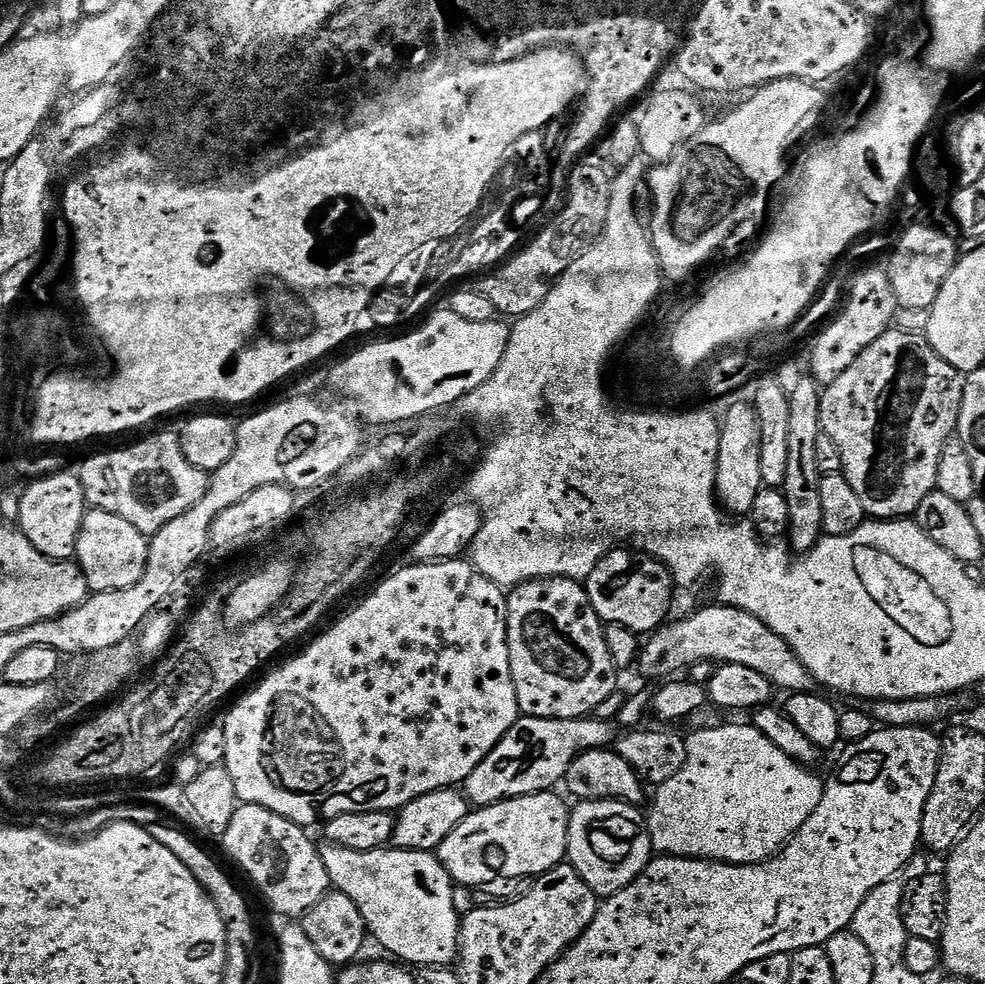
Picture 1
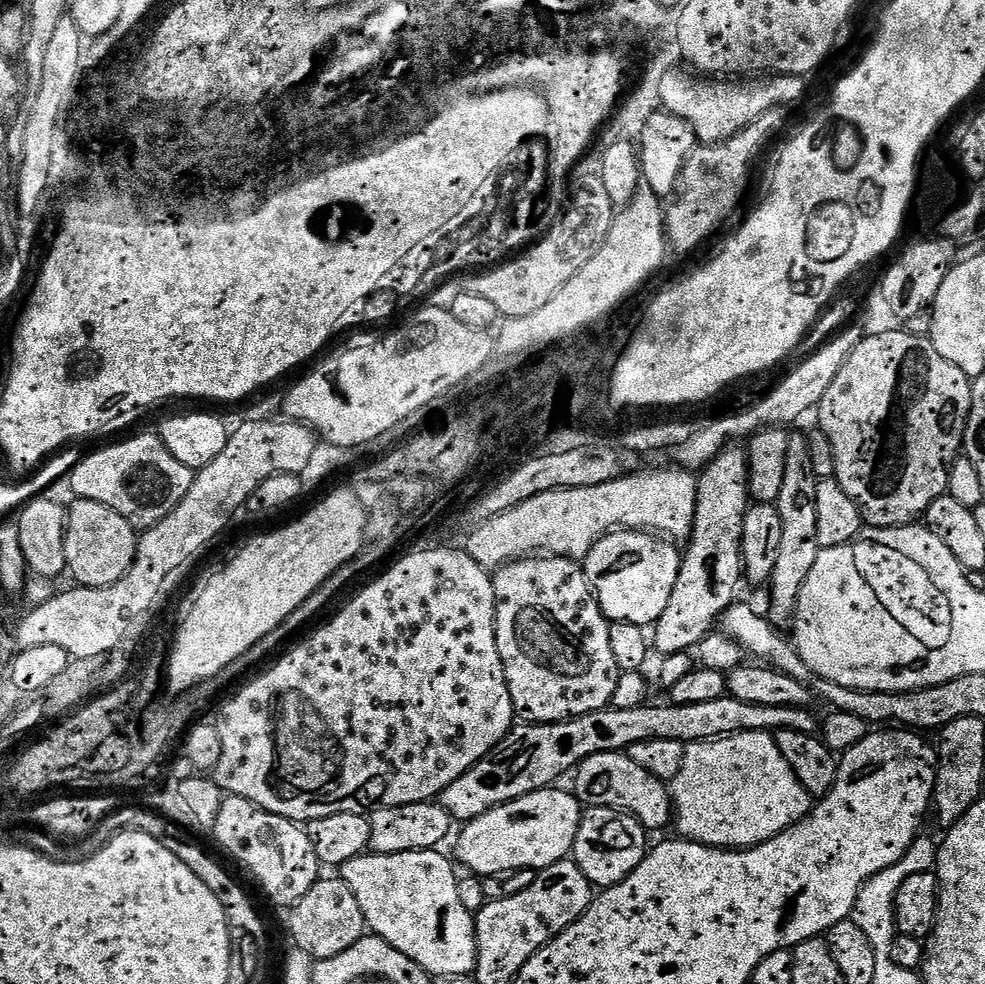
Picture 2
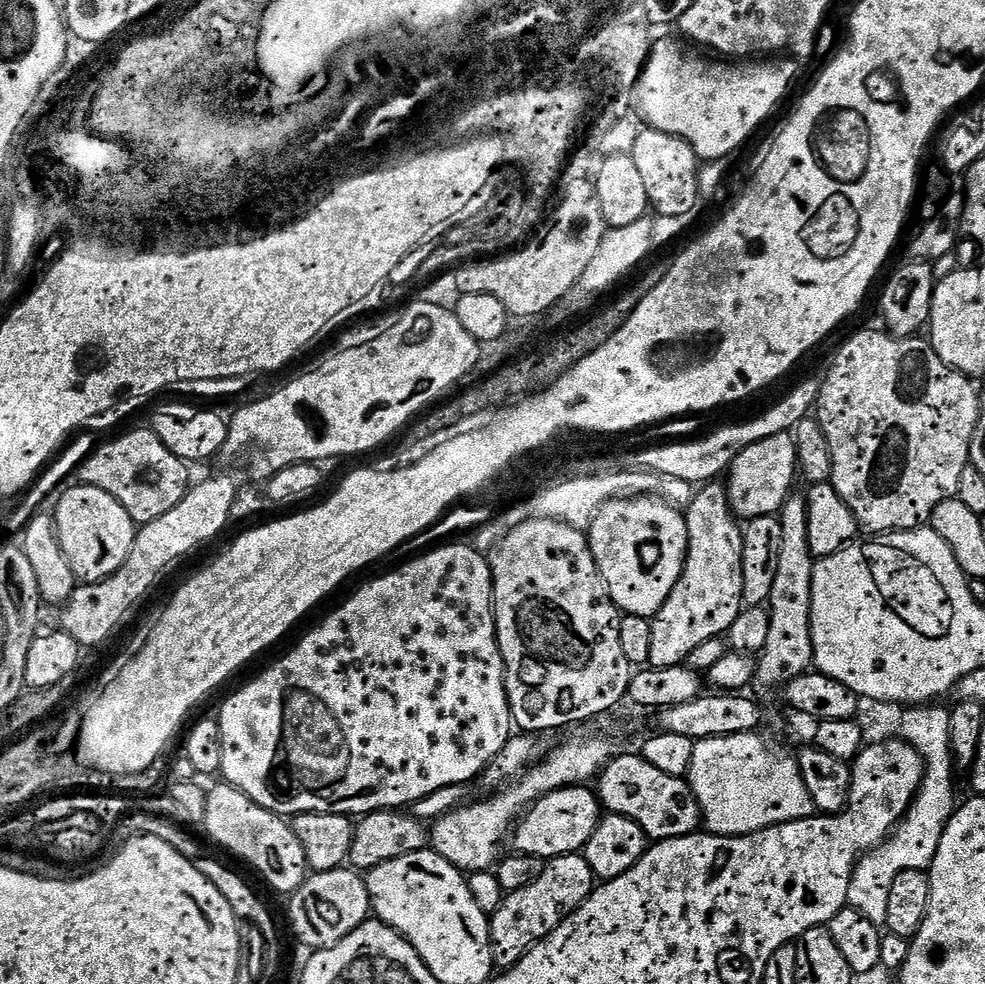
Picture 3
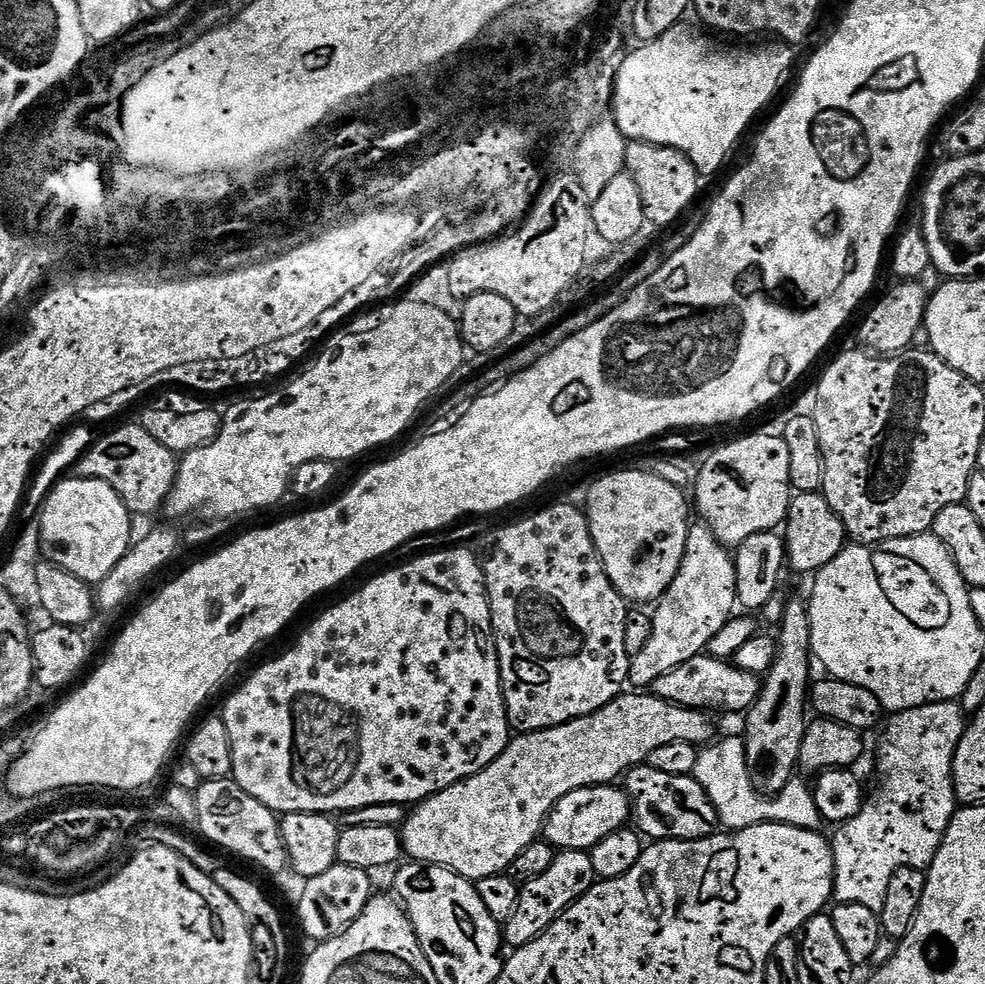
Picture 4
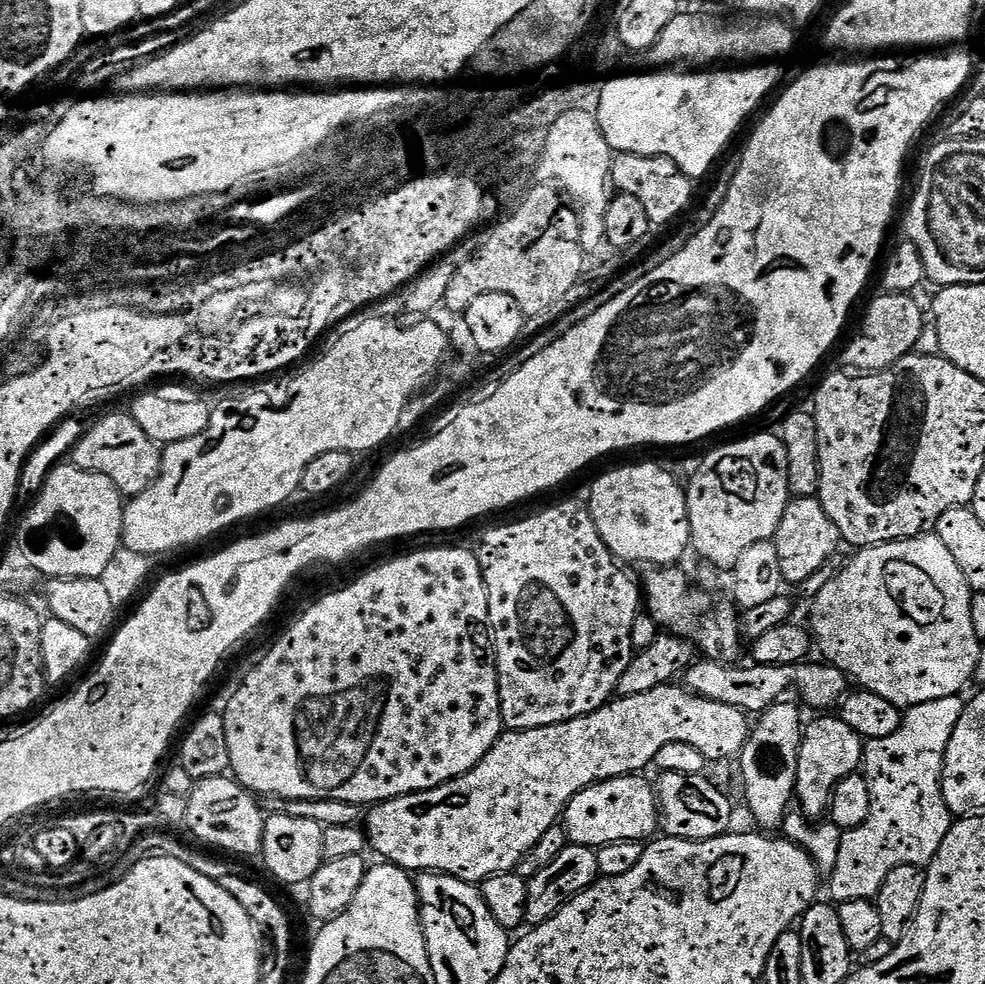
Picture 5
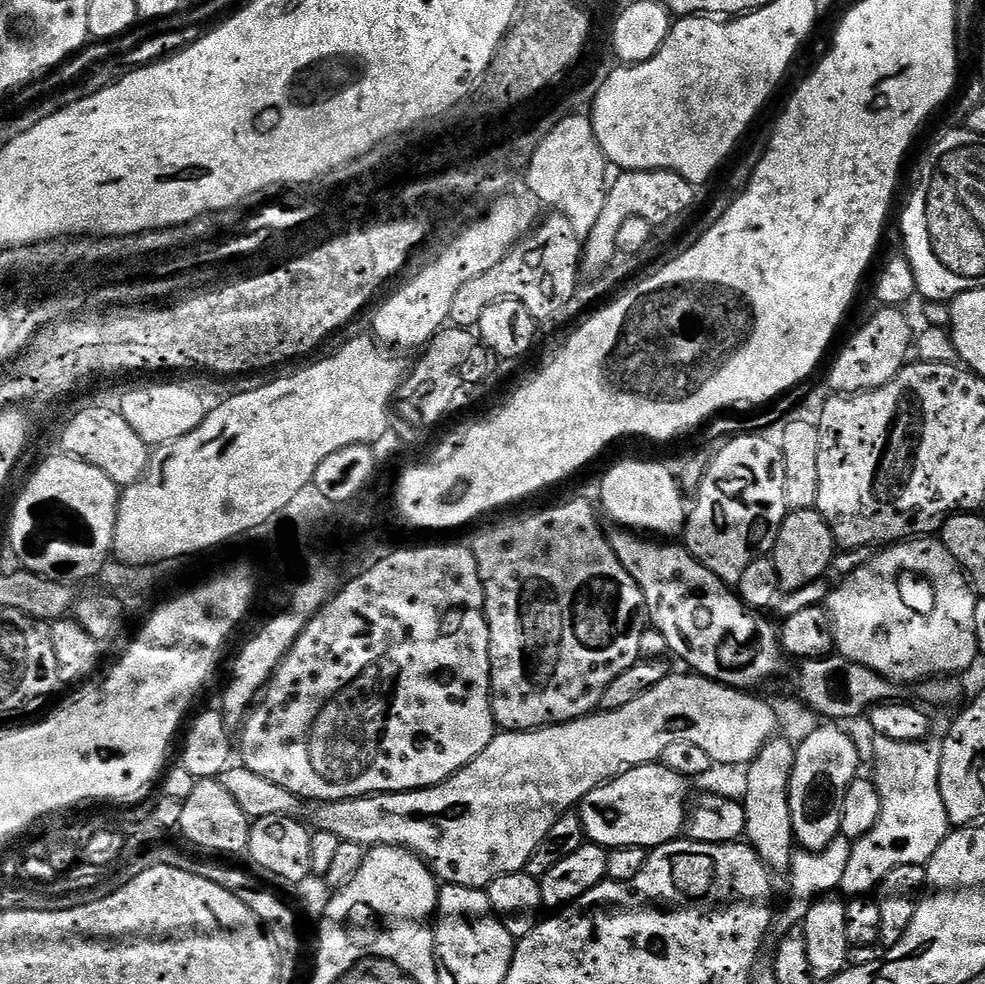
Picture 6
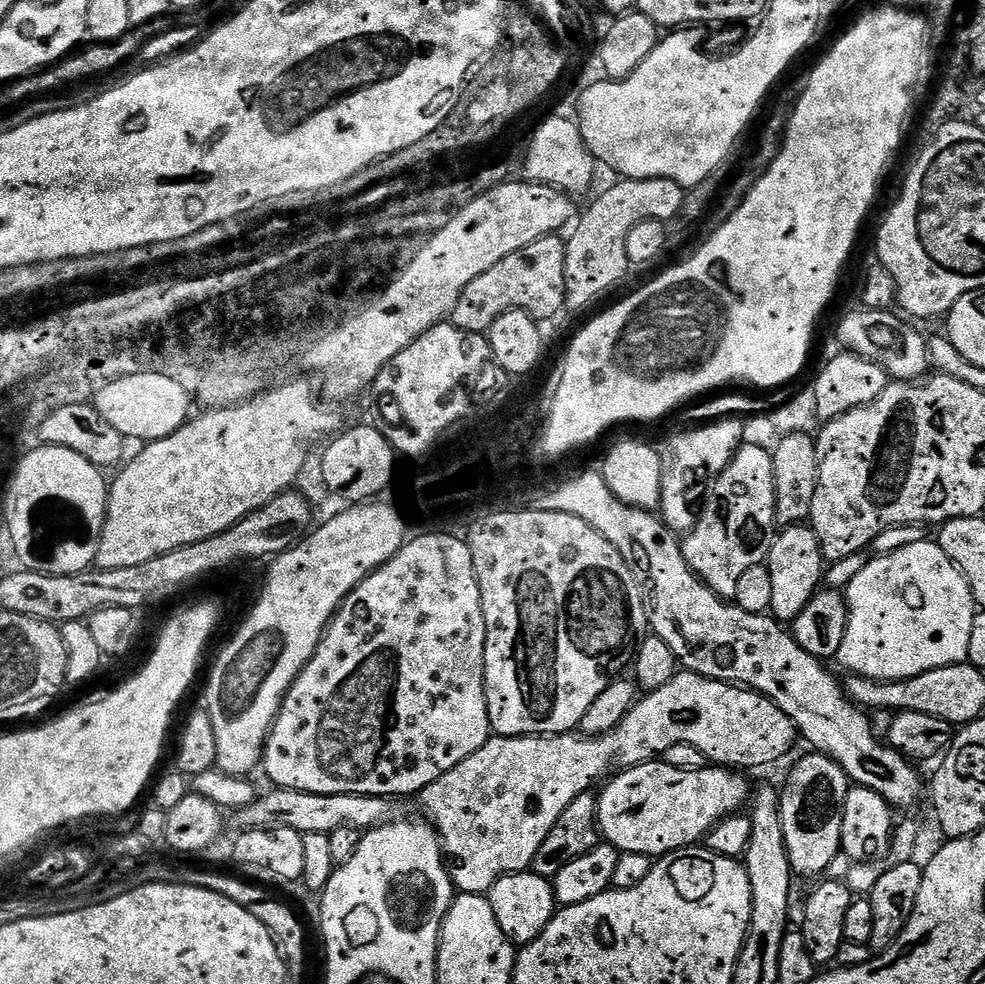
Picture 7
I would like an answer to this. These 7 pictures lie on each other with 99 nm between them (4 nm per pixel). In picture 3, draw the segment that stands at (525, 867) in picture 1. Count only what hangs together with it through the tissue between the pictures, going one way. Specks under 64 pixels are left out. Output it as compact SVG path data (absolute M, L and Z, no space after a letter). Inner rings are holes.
M569 786L546 794L517 819L510 844L522 856L537 856L550 861L556 856L571 856L583 853L594 830L598 830L602 819L600 797L588 786Z

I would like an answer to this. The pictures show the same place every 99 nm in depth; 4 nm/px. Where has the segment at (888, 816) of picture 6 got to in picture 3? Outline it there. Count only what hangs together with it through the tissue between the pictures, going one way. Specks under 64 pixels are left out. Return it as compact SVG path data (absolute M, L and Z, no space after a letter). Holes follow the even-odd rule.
M912 706L907 709L904 721L902 723L900 736L905 740L905 742L907 742L907 744L914 746L918 750L920 757L923 758L925 766L924 780L920 784L920 789L918 790L916 799L912 801L912 807L908 809L908 815L896 825L892 835L889 836L888 839L885 840L875 852L871 854L865 854L861 856L859 860L857 860L856 869L850 878L850 890L848 891L847 907L858 910L858 914L866 914L866 918L870 918L870 922L874 922L875 924L879 924L881 926L886 925L886 902L890 899L890 886L894 886L894 878L898 878L898 874L902 874L902 870L918 870L919 868L927 870L931 868L934 858L938 854L938 846L942 842L942 834L946 830L946 826L950 822L950 818L954 815L958 807L958 799L956 800L956 780L954 777L952 777L952 772L954 773L954 761L952 758L952 742L950 740L950 711L947 707L936 707L940 706Z

